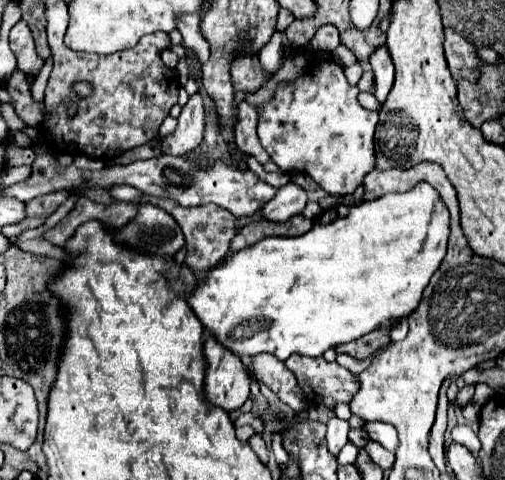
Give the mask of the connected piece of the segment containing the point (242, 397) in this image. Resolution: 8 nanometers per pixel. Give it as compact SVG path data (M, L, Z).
M204 335L204 399L224 411L236 411L250 397L250 381L238 355L222 351L214 339Z

